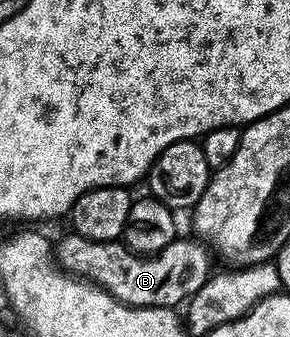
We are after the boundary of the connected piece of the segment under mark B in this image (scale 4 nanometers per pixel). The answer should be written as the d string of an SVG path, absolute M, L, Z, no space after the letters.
M67 234L54 244L54 260L65 273L83 278L130 308L171 308L191 300L208 281L210 252L199 239L177 238L161 252L142 256L125 248L123 243L107 240L94 242L75 234Z

